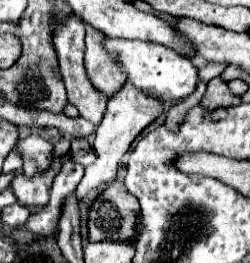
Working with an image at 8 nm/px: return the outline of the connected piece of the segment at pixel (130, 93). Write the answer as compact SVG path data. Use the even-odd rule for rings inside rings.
M125 81L125 85L109 99L107 113L105 113L101 125L95 131L95 145L93 147L95 147L95 153L97 153L97 161L93 165L85 167L85 175L83 175L83 179L81 179L81 183L79 183L77 191L75 191L77 199L85 197L89 191L95 191L95 189L101 189L103 185L109 185L109 181L115 179L119 161L129 151L133 139L147 125L151 125L161 113L163 113L163 103L159 99L149 97L147 93L139 91L131 81Z

